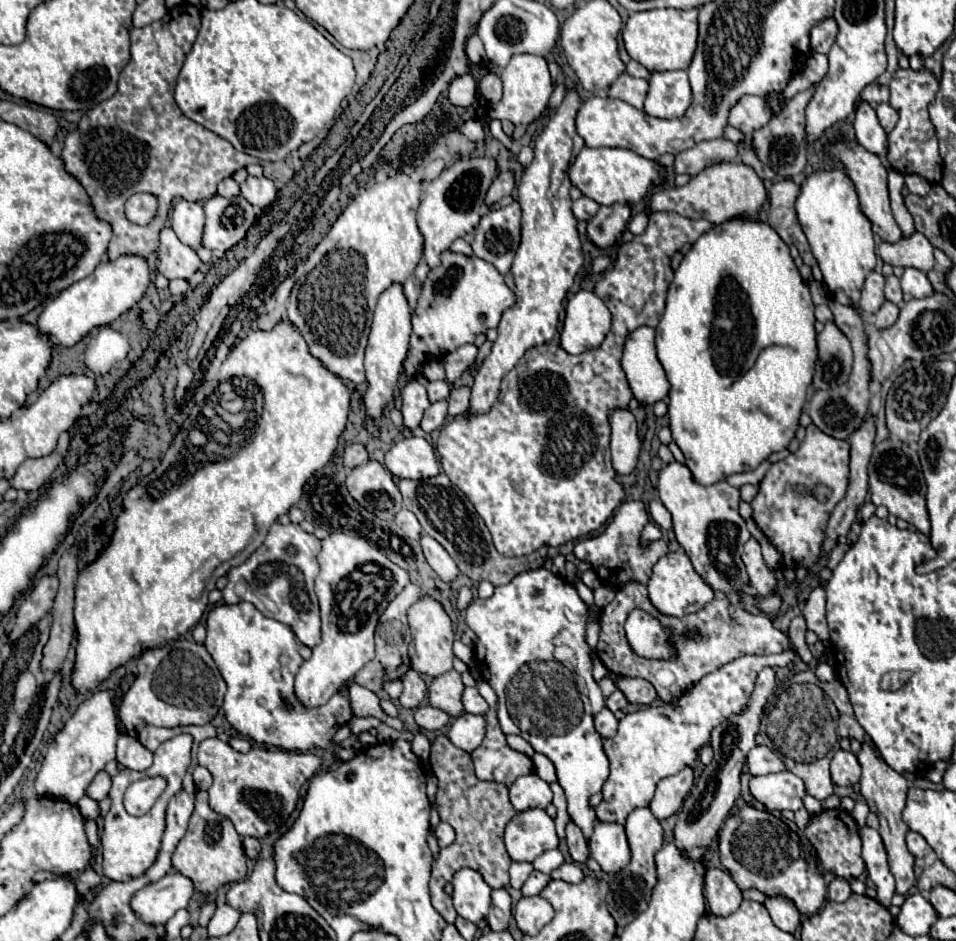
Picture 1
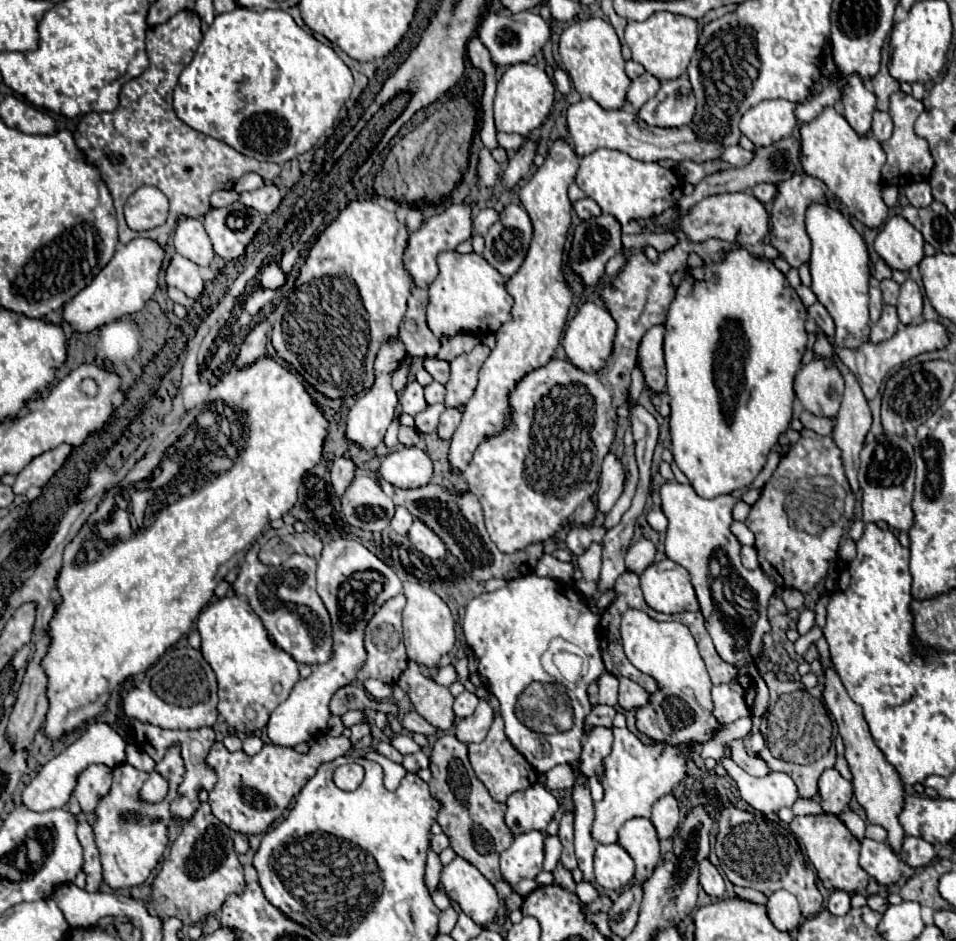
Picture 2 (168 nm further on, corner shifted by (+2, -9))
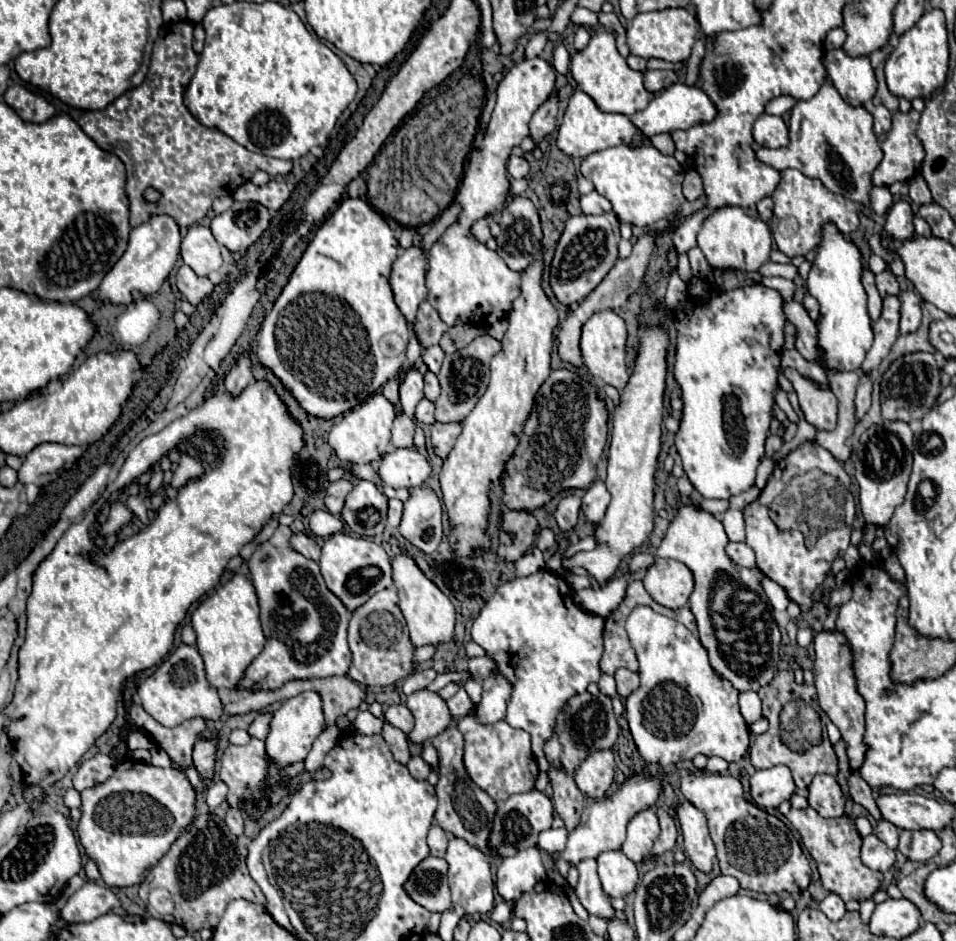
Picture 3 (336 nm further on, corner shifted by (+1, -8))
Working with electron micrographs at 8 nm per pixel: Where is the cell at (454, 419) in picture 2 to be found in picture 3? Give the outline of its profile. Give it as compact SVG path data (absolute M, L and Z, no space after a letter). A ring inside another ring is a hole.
M435 423L431 425L431 445L437 457L447 459L447 455L451 453L451 449L455 447L455 441L461 433L461 425L443 425L443 423Z

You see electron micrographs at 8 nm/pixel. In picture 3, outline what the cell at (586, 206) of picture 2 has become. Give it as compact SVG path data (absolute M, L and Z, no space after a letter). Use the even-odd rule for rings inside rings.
M591 191L581 197L581 209L587 215L599 215L599 213L611 211L611 203L603 195L599 195L597 191Z

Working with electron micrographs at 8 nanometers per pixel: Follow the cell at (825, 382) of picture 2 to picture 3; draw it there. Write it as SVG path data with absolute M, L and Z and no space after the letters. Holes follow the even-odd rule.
M785 367L785 377L793 383L799 395L799 407L805 419L823 431L831 431L837 425L837 397L831 391L823 391L807 377L801 377L795 369Z

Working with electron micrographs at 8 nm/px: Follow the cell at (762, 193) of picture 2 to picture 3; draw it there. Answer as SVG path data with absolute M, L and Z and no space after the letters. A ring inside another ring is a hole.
M765 197L763 201L757 203L757 213L763 221L769 221L771 215L773 215L773 199L771 197Z

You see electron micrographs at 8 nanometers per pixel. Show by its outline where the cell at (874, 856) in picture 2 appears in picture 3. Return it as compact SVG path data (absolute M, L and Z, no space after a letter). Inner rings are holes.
M867 835L863 839L863 847L861 847L861 861L869 867L869 869L877 869L881 873L889 871L895 863L895 851L891 851L877 835Z

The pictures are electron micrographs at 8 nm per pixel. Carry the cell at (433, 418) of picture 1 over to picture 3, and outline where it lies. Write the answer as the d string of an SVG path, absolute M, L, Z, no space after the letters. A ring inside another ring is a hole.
M421 399L419 405L417 405L417 411L415 411L415 419L419 423L425 423L425 425L433 425L435 423L435 405L429 401L429 399Z

